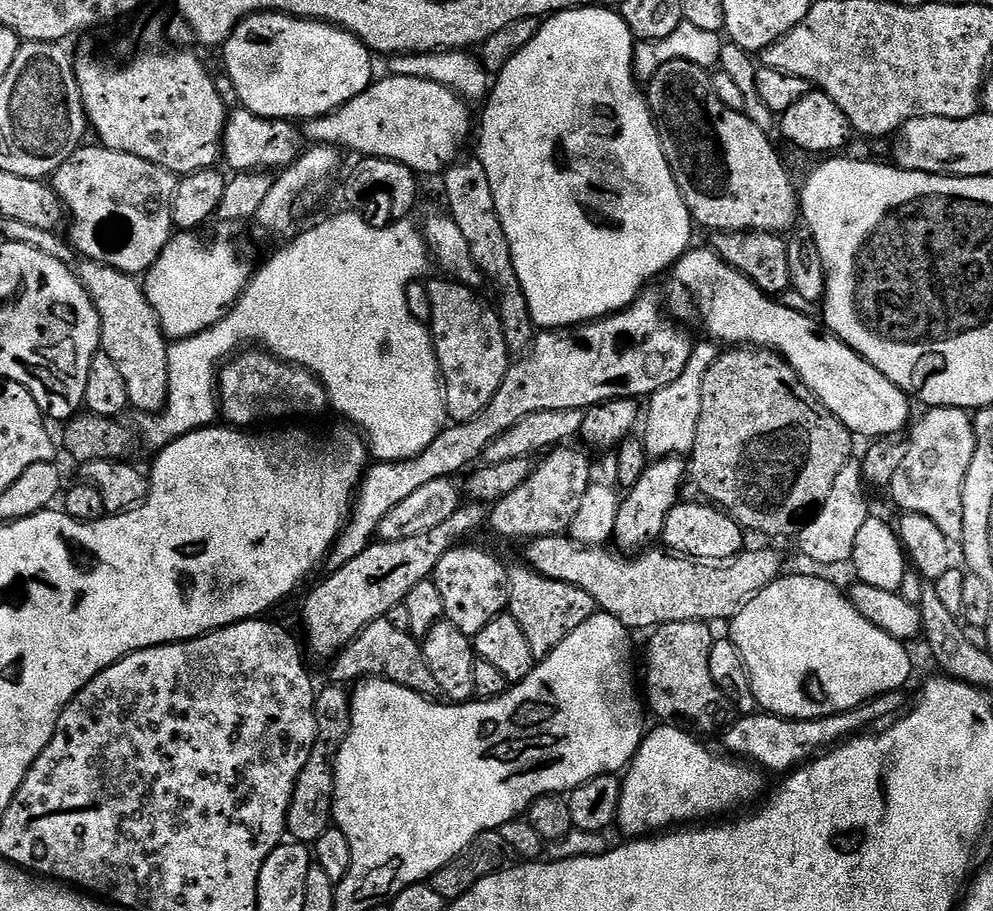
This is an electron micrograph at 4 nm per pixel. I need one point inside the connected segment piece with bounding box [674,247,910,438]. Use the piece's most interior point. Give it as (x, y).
(733, 310)

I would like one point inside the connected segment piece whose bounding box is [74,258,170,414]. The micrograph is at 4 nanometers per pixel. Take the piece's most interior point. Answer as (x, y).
(130, 334)

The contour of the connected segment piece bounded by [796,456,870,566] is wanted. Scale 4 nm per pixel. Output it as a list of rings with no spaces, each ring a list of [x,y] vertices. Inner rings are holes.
[[[853,456],[847,460],[838,474],[826,502],[820,505],[817,513],[797,533],[796,542],[808,559],[822,566],[846,564],[851,561],[858,532],[870,518],[864,491],[866,490],[863,483],[863,461]]]

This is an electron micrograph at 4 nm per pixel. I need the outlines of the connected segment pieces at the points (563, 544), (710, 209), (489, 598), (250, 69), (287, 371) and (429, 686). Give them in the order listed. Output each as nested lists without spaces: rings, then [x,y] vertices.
[[[567,534],[538,536],[535,540],[527,541],[525,548],[528,548],[524,552],[525,558],[528,559],[525,560],[527,567],[533,568],[535,572],[551,580],[566,582],[570,586],[578,586],[578,590],[586,590],[586,594],[594,598],[599,611],[618,618],[618,622],[622,622],[629,630],[637,630],[636,628],[655,630],[661,624],[690,622],[691,620],[731,621],[732,617],[739,614],[752,597],[758,595],[767,584],[779,580],[782,575],[780,556],[772,548],[760,548],[757,552],[745,550],[739,556],[723,562],[697,562],[689,560],[687,556],[678,556],[667,550],[659,550],[660,552],[644,550],[633,555],[636,557],[631,560],[628,557],[631,555],[621,554],[608,546],[585,548]]]
[[[688,61],[668,62],[647,81],[646,95],[648,108],[656,119],[656,129],[662,150],[666,154],[666,162],[670,162],[688,213],[699,227],[701,224],[712,232],[784,234],[797,223],[798,188],[797,185],[792,185],[792,180],[772,145],[773,137],[758,130],[758,126],[754,126],[754,122],[750,122],[750,118],[743,112],[730,110],[720,101],[718,94],[714,94],[709,69],[700,68]]]
[[[452,548],[438,562],[434,579],[442,593],[444,619],[454,622],[462,634],[475,637],[496,616],[505,615],[508,607],[508,568],[496,556],[480,548]]]
[[[255,12],[247,16],[234,26],[230,38],[222,45],[222,52],[223,71],[234,84],[241,105],[271,120],[303,122],[324,116],[362,94],[374,79],[373,53],[354,33],[322,20],[300,20],[283,12]]]
[[[267,350],[252,351],[256,352],[233,355],[218,372],[218,412],[229,425],[248,430],[251,424],[263,420],[288,420],[291,416],[316,416],[329,411],[326,390],[313,372],[287,364]]]
[[[386,618],[375,620],[365,626],[344,647],[344,651],[335,656],[331,664],[332,676],[336,679],[333,681],[340,686],[347,685],[347,680],[359,682],[365,678],[381,676],[398,686],[406,686],[410,690],[414,690],[420,696],[432,698],[440,690],[438,682],[434,678],[434,673],[430,671],[430,666],[426,666],[421,641],[411,632],[398,630],[398,626],[394,626]]]

